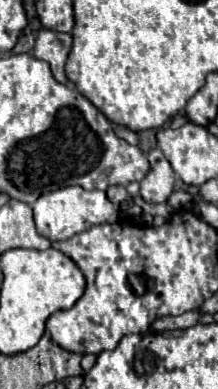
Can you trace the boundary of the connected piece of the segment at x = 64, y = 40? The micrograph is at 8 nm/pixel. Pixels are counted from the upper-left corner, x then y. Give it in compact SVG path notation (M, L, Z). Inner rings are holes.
M40 30L38 38L36 38L36 46L34 46L34 56L40 60L46 60L50 64L52 74L60 84L74 88L74 84L66 78L66 72L64 72L64 64L66 64L70 50L72 50L70 34L62 34L62 32L54 32L54 30Z

